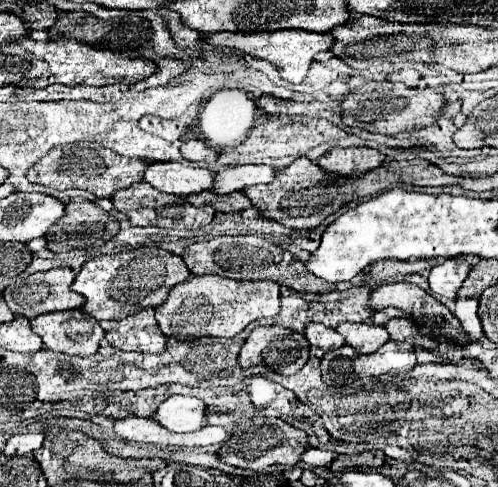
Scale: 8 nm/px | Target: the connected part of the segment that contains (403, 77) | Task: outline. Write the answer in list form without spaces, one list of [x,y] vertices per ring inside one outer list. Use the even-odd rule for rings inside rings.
[[[403,69],[403,71],[391,73],[389,79],[391,79],[391,81],[401,81],[401,83],[405,83],[405,85],[409,85],[409,87],[417,87],[421,75],[419,75],[415,69]]]

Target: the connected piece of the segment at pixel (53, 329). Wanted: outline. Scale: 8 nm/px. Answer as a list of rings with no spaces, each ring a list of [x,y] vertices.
[[[81,309],[43,313],[31,319],[31,329],[43,339],[45,349],[81,357],[93,355],[93,351],[99,349],[99,341],[105,337],[99,321]]]

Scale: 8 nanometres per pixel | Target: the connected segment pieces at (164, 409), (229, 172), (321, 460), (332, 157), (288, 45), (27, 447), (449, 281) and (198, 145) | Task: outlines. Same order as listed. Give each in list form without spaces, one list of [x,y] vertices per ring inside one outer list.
[[[173,395],[157,407],[151,419],[157,419],[157,423],[173,433],[197,431],[205,425],[205,405],[195,397]]]
[[[241,165],[215,173],[215,181],[213,181],[215,185],[211,191],[217,195],[225,195],[225,193],[241,191],[243,187],[249,185],[271,183],[271,179],[275,179],[275,169],[267,165]]]
[[[309,447],[301,455],[301,461],[305,465],[309,465],[309,467],[329,467],[331,461],[333,461],[333,457],[335,457],[335,453],[331,453],[331,451],[321,451],[321,449]]]
[[[347,147],[347,149],[331,149],[325,153],[317,165],[331,175],[345,175],[345,177],[361,177],[371,169],[383,167],[385,155],[375,149],[365,147]]]
[[[285,29],[285,31],[265,31],[265,33],[205,33],[203,35],[205,43],[211,43],[215,47],[233,47],[237,51],[243,51],[251,57],[259,57],[269,61],[281,77],[289,83],[301,83],[303,77],[307,75],[307,69],[313,61],[313,55],[327,51],[333,45],[333,37],[329,33],[311,33],[311,31],[297,31],[297,29]]]
[[[27,433],[27,435],[13,435],[3,447],[3,455],[15,457],[15,455],[27,455],[33,453],[43,445],[43,433]]]
[[[445,259],[429,271],[427,281],[429,281],[429,287],[433,293],[453,301],[465,281],[465,277],[469,275],[469,271],[471,271],[471,265],[467,261]]]
[[[191,139],[181,145],[181,155],[187,161],[205,161],[205,163],[215,163],[217,161],[217,151],[211,147],[205,147],[203,141]]]

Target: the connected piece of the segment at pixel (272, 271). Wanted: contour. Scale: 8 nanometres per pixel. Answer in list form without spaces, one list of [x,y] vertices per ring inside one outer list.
[[[239,235],[239,237],[215,237],[211,241],[193,243],[185,247],[181,253],[187,269],[193,275],[221,275],[235,281],[259,281],[269,279],[279,285],[287,285],[289,289],[301,291],[301,293],[327,293],[327,291],[345,291],[361,283],[361,275],[351,279],[349,283],[325,283],[323,279],[317,279],[315,275],[309,275],[303,261],[299,261],[295,255],[287,253],[279,245],[267,243],[253,235]]]

